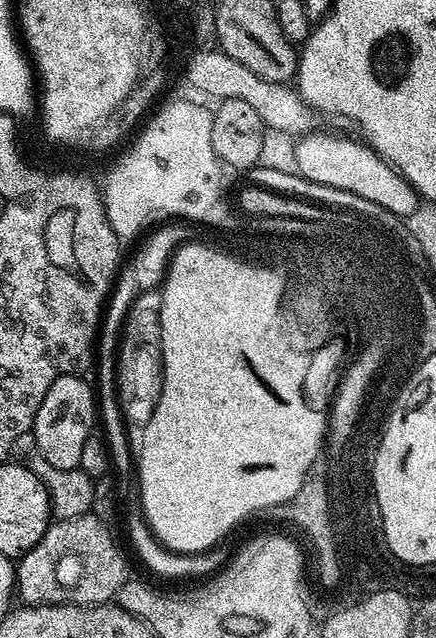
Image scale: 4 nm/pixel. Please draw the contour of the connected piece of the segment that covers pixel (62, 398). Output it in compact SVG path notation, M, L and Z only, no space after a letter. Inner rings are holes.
M62 374L48 388L48 396L40 404L36 412L33 435L44 460L52 464L52 468L68 468L77 470L81 464L80 448L84 448L84 440L92 437L90 430L96 422L96 394L86 383L85 377L77 374Z

